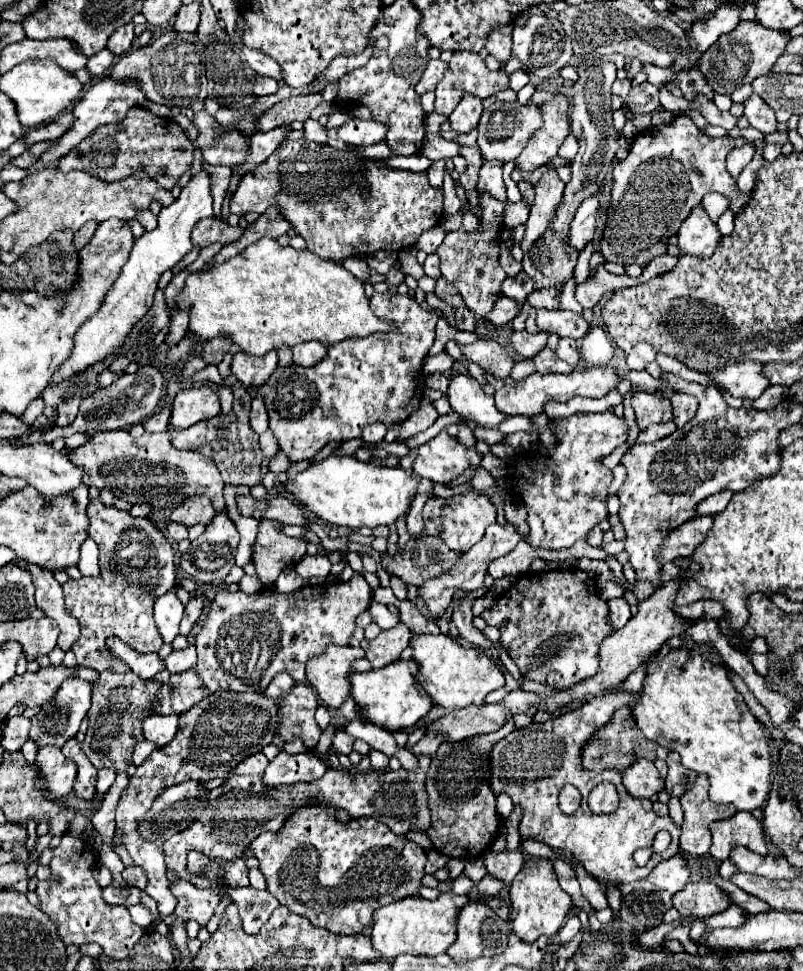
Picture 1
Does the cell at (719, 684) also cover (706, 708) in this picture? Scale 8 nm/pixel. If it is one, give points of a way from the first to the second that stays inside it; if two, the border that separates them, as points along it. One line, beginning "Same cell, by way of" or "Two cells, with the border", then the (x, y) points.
Same cell, by way of (716, 696)

